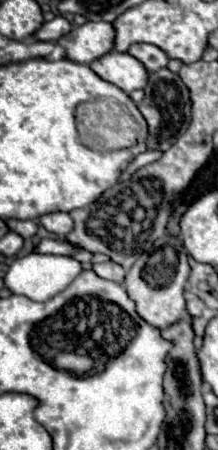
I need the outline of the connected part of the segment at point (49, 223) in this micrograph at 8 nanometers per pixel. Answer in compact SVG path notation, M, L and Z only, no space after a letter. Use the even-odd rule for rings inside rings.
M66 212L44 214L44 216L40 216L40 224L42 224L48 232L54 232L54 234L58 234L58 236L66 236L66 234L74 228L74 222L72 222L70 214L66 214Z

